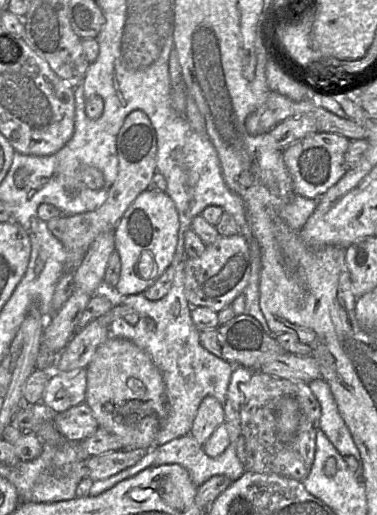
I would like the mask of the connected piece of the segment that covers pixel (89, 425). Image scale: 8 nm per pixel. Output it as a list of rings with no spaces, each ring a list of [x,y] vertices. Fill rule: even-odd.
[[[86,402],[56,413],[53,422],[63,437],[71,442],[81,442],[99,429],[99,424]]]

